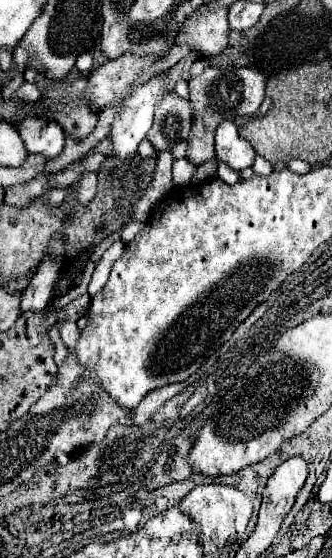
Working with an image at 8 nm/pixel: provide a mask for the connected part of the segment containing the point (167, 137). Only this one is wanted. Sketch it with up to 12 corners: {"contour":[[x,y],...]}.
{"contour":[[167,91],[147,135],[171,151],[191,131],[189,101]]}

